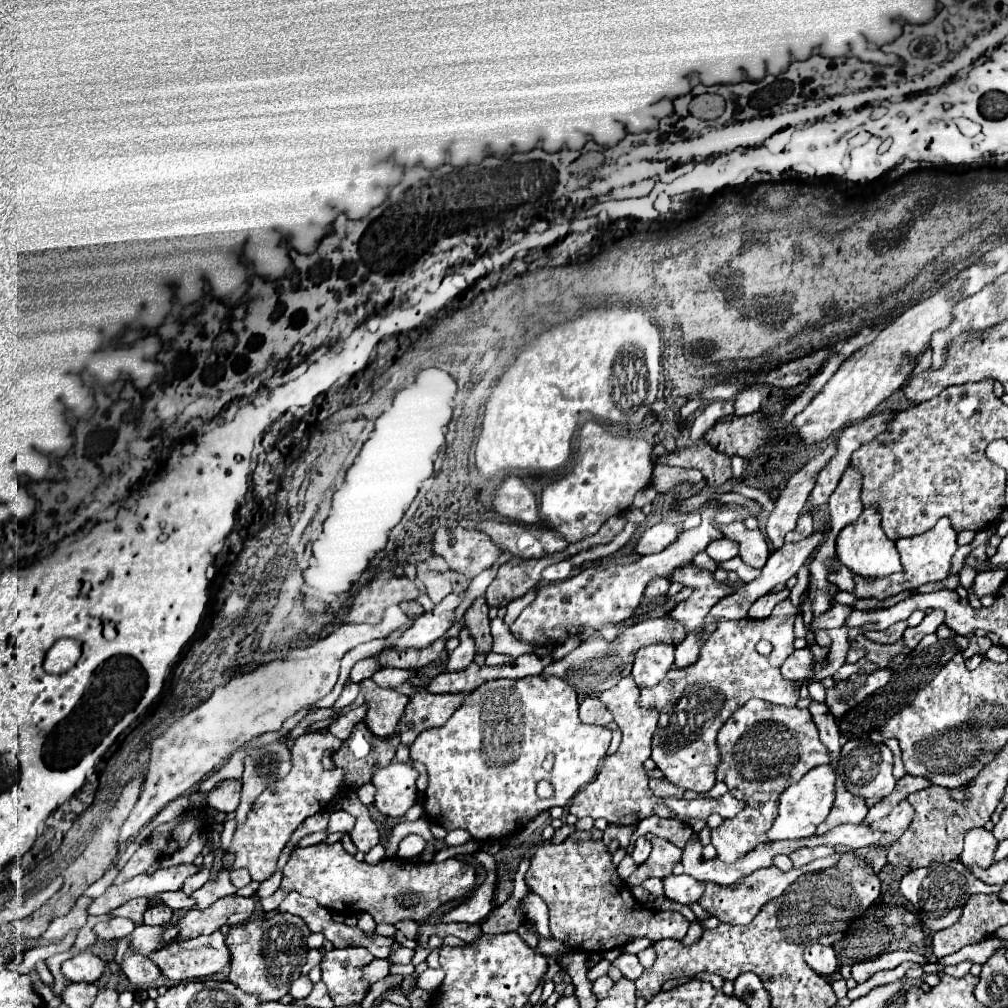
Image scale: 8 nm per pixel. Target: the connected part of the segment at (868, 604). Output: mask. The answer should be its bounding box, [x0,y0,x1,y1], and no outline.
[851,591,913,610]

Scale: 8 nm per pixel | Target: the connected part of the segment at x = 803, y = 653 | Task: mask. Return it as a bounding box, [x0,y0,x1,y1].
[781,647,811,681]

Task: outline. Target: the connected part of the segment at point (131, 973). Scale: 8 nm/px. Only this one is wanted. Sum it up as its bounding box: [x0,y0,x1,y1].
[121,947,161,987]

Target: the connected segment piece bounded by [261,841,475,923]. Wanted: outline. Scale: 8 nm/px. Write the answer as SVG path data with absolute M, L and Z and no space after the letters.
M341 841L333 845L317 843L293 851L281 873L281 887L271 897L261 899L265 911L275 911L285 895L297 891L334 912L349 915L367 911L373 915L375 923L397 923L401 919L423 921L439 905L461 899L475 889L475 869L455 857L441 863L413 863L395 857L367 865L349 855Z

